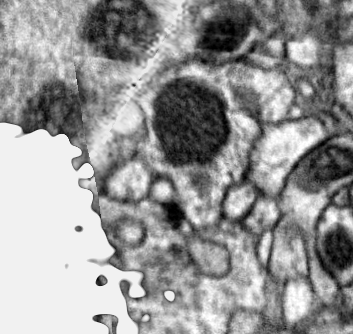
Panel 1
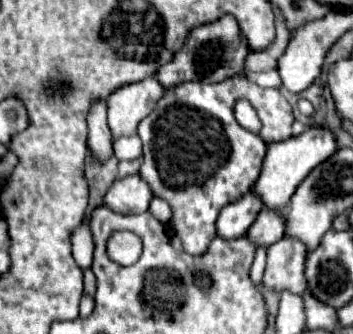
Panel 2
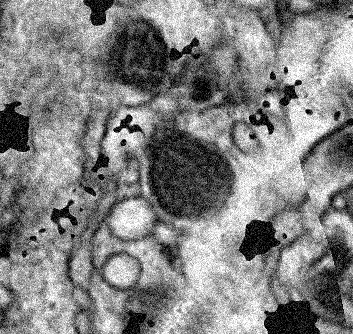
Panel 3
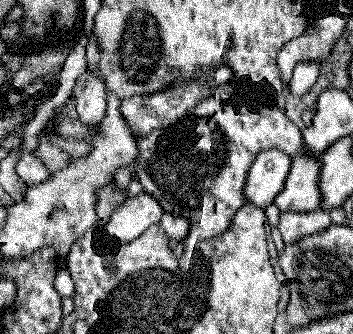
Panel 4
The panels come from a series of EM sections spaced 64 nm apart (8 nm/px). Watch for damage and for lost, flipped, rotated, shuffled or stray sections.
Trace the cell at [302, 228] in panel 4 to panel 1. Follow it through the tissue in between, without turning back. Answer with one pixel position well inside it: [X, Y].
[289, 258]

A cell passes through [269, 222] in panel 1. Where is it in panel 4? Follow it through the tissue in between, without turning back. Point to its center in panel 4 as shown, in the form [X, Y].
[301, 193]

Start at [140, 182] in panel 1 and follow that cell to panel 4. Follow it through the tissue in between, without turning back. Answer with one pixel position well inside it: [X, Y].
[141, 213]

